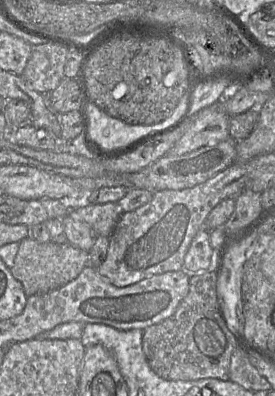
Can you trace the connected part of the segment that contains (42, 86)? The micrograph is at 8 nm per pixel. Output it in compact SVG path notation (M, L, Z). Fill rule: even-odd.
M48 42L32 45L31 56L20 75L36 91L46 95L65 77L64 68L69 49Z

